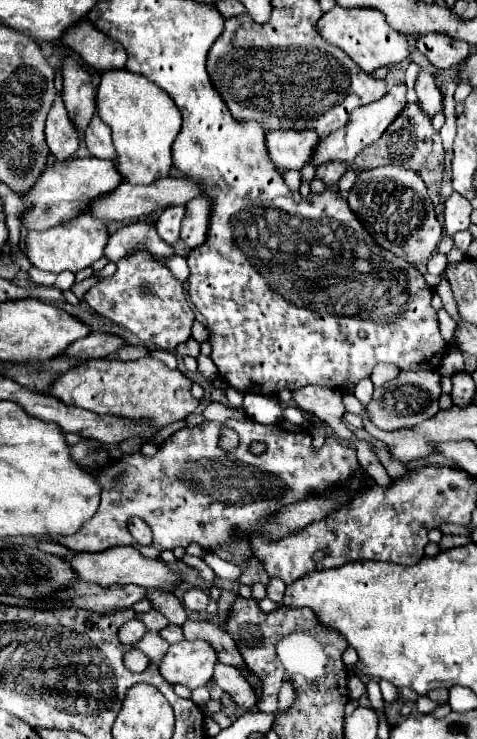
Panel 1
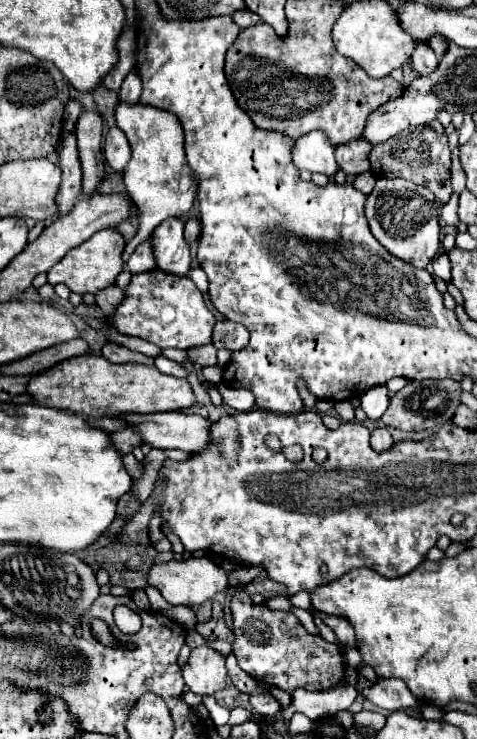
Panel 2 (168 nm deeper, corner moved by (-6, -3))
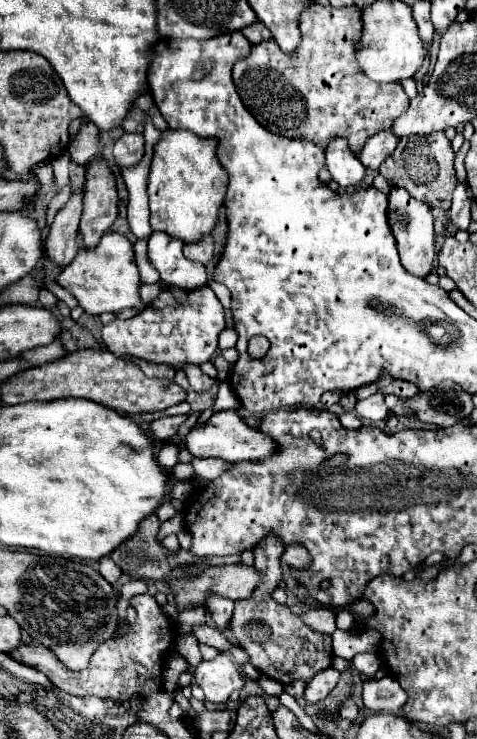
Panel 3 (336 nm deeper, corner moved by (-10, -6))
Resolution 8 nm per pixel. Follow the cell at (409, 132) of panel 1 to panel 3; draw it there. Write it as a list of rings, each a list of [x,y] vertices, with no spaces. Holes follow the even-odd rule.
[[[444,132],[418,136],[418,138],[400,138],[394,152],[380,166],[380,174],[390,182],[390,186],[406,188],[414,198],[428,202],[432,208],[448,210],[452,192],[456,186],[454,172],[454,150]]]

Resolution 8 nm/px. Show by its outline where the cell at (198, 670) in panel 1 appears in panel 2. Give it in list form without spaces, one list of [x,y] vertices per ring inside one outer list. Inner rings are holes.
[[[210,645],[192,649],[182,675],[190,691],[198,695],[214,695],[226,687],[224,657]]]

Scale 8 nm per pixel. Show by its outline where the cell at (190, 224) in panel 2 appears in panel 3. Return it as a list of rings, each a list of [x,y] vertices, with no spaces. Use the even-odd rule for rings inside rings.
[[[204,234],[200,240],[196,242],[188,242],[184,244],[184,256],[188,260],[194,260],[194,262],[202,262],[202,264],[208,264],[210,258],[214,254],[214,246],[212,246],[212,236],[210,234]]]

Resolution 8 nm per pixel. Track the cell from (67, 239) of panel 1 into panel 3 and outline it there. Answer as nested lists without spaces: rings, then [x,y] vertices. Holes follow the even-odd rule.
[[[116,232],[104,234],[96,248],[80,248],[76,258],[62,270],[56,282],[74,294],[86,314],[98,316],[102,312],[118,312],[122,308],[144,308],[138,292],[140,276],[132,242]]]

